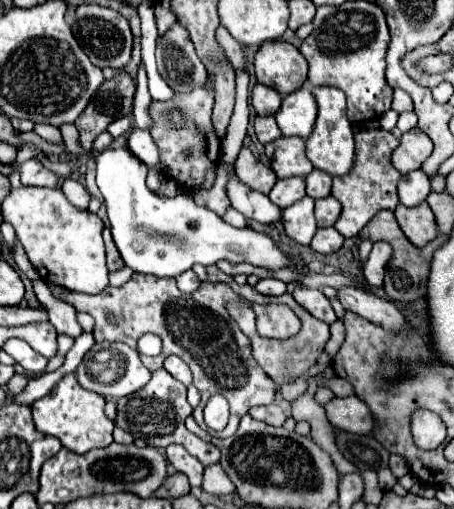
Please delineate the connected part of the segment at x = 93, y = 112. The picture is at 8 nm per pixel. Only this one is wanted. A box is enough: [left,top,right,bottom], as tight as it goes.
[75,73,135,151]

